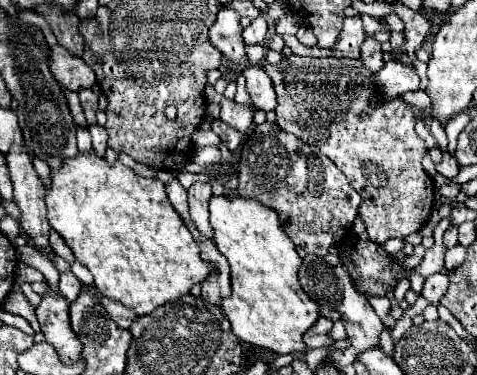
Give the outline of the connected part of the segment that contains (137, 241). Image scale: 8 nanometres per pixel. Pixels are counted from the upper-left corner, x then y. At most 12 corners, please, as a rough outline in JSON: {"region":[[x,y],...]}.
{"region":[[95,151],[51,171],[49,225],[137,315],[213,263],[159,179]]}

